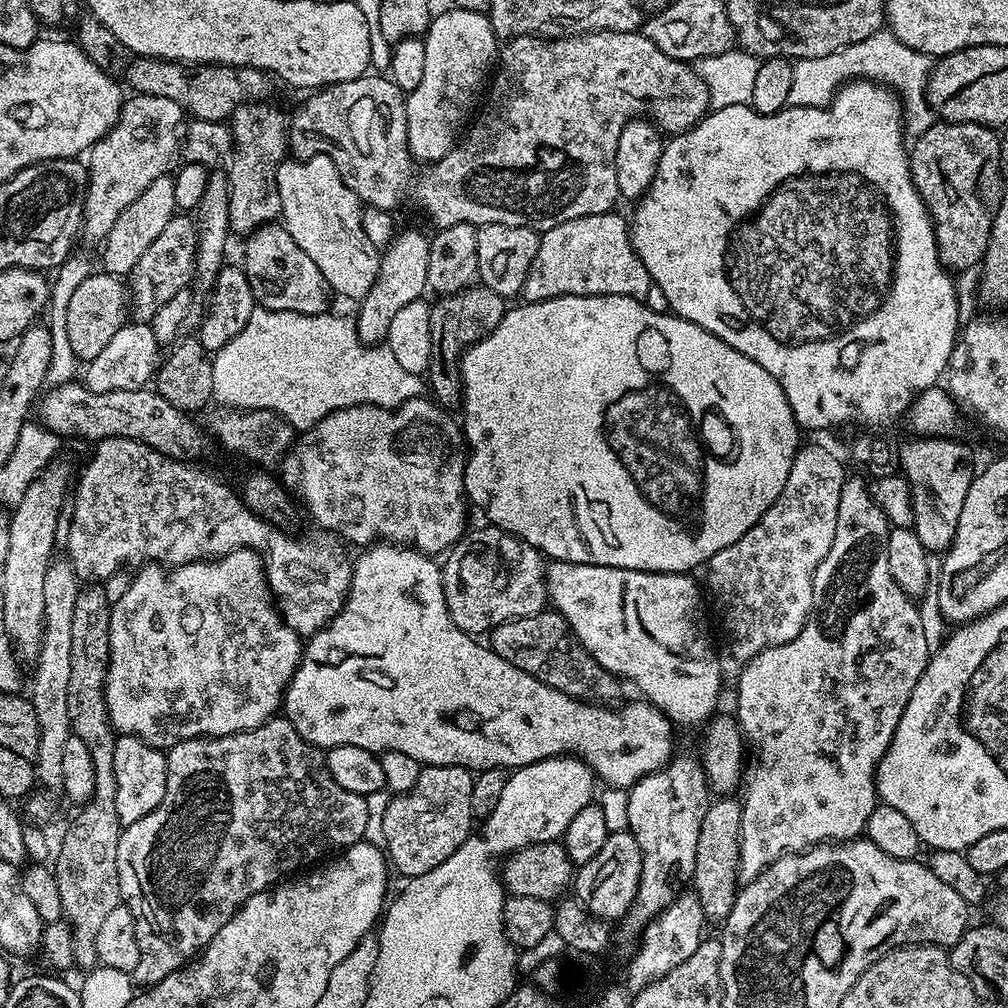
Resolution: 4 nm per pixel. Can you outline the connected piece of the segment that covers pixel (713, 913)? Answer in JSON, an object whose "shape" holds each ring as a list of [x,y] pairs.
{"shape":[[[724,794],[713,799],[706,810],[706,818],[702,818],[702,830],[698,830],[698,854],[694,858],[694,874],[690,884],[696,893],[698,902],[702,906],[705,917],[709,921],[722,922],[730,914],[736,901],[738,891],[738,869],[740,867],[740,819],[741,801],[731,795]]]}

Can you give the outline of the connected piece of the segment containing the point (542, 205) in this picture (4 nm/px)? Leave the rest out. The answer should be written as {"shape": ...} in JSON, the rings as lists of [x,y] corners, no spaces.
{"shape":[[[643,31],[639,32],[583,32],[580,36],[564,36],[560,40],[545,40],[539,36],[518,36],[509,39],[503,45],[498,56],[498,68],[500,64],[500,85],[487,93],[482,104],[482,111],[479,113],[480,121],[476,125],[473,123],[467,129],[463,137],[462,146],[451,148],[440,160],[433,160],[421,172],[416,172],[418,167],[411,149],[408,148],[408,130],[406,128],[406,110],[404,109],[405,93],[393,80],[384,74],[365,74],[359,76],[357,80],[347,80],[337,84],[329,84],[311,93],[312,96],[296,112],[296,117],[291,117],[288,125],[288,143],[293,149],[296,148],[300,154],[324,154],[329,151],[331,144],[341,144],[344,147],[344,164],[342,160],[342,175],[344,184],[350,186],[350,190],[361,205],[369,208],[387,208],[396,210],[399,204],[404,204],[409,200],[412,204],[417,204],[430,219],[436,223],[437,229],[458,226],[459,224],[505,224],[506,226],[522,226],[523,228],[535,228],[537,232],[543,234],[554,226],[558,226],[567,220],[573,220],[579,216],[593,216],[594,214],[606,214],[617,207],[616,200],[621,199],[618,190],[618,174],[614,166],[614,154],[618,150],[618,138],[622,134],[624,125],[633,118],[640,118],[645,115],[644,111],[649,108],[652,111],[651,119],[657,128],[664,134],[679,134],[687,132],[695,124],[700,123],[709,111],[708,91],[706,82],[696,72],[691,63],[670,58],[670,54],[662,54],[650,38],[646,38]]]}

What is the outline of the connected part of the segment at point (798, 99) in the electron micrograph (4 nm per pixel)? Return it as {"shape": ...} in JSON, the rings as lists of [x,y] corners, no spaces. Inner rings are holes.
{"shape":[[[890,30],[870,34],[870,38],[854,46],[846,46],[834,54],[825,54],[823,58],[795,61],[794,71],[796,77],[794,86],[790,86],[788,99],[791,107],[826,108],[845,84],[853,80],[871,80],[891,88],[900,97],[904,130],[909,137],[926,134],[926,130],[930,130],[930,126],[937,123],[938,117],[933,112],[926,94],[930,71],[929,57],[906,46],[906,42],[902,42]]]}

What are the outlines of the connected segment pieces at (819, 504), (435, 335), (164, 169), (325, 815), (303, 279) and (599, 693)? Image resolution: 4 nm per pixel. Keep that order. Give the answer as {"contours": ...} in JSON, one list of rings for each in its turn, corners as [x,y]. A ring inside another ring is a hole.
{"contours":[[[[807,444],[797,448],[796,456],[790,466],[790,478],[786,478],[786,486],[782,486],[782,494],[778,494],[776,503],[770,506],[770,510],[766,510],[766,514],[762,514],[762,518],[753,528],[746,530],[746,534],[742,538],[738,538],[738,542],[726,546],[726,550],[718,550],[718,554],[714,554],[714,558],[710,558],[706,565],[708,588],[712,591],[717,606],[720,607],[720,620],[724,623],[724,632],[728,635],[729,642],[732,643],[732,656],[734,659],[740,660],[739,662],[753,660],[764,648],[789,644],[791,640],[798,638],[798,634],[806,626],[806,622],[812,614],[812,599],[814,598],[812,574],[822,562],[822,558],[826,558],[826,554],[830,554],[830,546],[834,546],[834,530],[838,526],[838,498],[842,494],[842,486],[846,479],[844,464],[830,449],[823,448],[820,444]]],[[[483,286],[463,288],[449,296],[439,297],[431,305],[430,314],[430,366],[426,384],[437,404],[459,405],[464,394],[464,379],[460,373],[460,360],[469,348],[486,338],[502,322],[506,311],[505,297]]],[[[136,94],[125,99],[118,122],[110,131],[98,141],[87,153],[86,167],[88,169],[88,193],[84,203],[84,222],[82,225],[83,239],[99,245],[114,230],[114,222],[118,222],[118,214],[154,182],[154,178],[162,178],[169,175],[181,163],[182,160],[182,125],[186,120],[184,109],[178,106],[178,102],[170,102],[170,98],[158,98],[157,96],[145,96]]],[[[273,718],[264,724],[258,725],[257,728],[251,728],[245,732],[235,732],[229,736],[209,736],[199,740],[183,740],[182,742],[178,742],[174,747],[167,749],[166,755],[168,758],[166,794],[162,794],[162,802],[154,810],[150,810],[150,814],[146,814],[146,818],[138,818],[138,822],[127,825],[127,827],[121,831],[120,837],[118,838],[118,854],[116,855],[116,861],[118,862],[118,882],[120,883],[120,894],[123,903],[128,905],[130,914],[134,919],[136,919],[136,937],[138,938],[138,950],[140,951],[138,954],[138,966],[134,966],[134,970],[130,973],[130,975],[132,977],[133,985],[139,986],[141,989],[151,988],[153,984],[162,982],[162,978],[166,978],[170,974],[174,974],[177,970],[184,967],[189,960],[199,956],[200,953],[203,952],[204,947],[214,938],[214,934],[218,934],[218,930],[222,930],[222,926],[226,926],[226,922],[230,922],[232,915],[234,915],[234,913],[236,913],[240,908],[243,908],[244,904],[251,896],[273,887],[273,885],[275,885],[281,878],[288,878],[293,874],[299,873],[296,872],[299,868],[305,867],[304,869],[307,869],[309,866],[323,861],[329,854],[339,853],[341,850],[350,847],[351,844],[361,843],[361,841],[367,837],[364,835],[368,832],[369,801],[365,799],[365,797],[359,796],[358,794],[350,794],[350,790],[342,790],[342,786],[338,786],[338,782],[334,782],[334,778],[330,774],[327,755],[325,755],[321,749],[317,748],[315,744],[306,742],[302,738],[302,734],[298,734],[298,730],[294,730],[294,726],[286,718]]],[[[279,223],[263,224],[243,241],[244,260],[242,267],[254,290],[257,305],[269,308],[271,312],[301,312],[311,316],[327,313],[329,289],[322,278],[322,270],[314,266],[306,250],[290,238],[290,234]]],[[[555,610],[538,612],[532,617],[504,621],[490,632],[490,647],[506,662],[526,670],[526,674],[546,678],[554,690],[589,702],[616,702],[621,699],[621,677],[612,675],[585,650],[572,635],[570,626]]]]}

